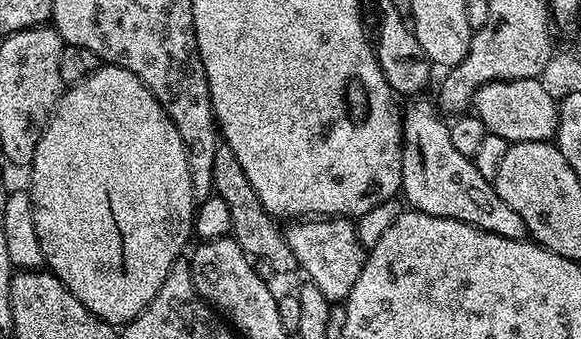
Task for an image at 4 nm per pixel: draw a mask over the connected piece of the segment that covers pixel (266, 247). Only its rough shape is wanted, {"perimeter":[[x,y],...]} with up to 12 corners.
{"perimeter":[[214,152],[212,188],[249,258],[297,269],[281,223],[262,208],[238,156]]}

